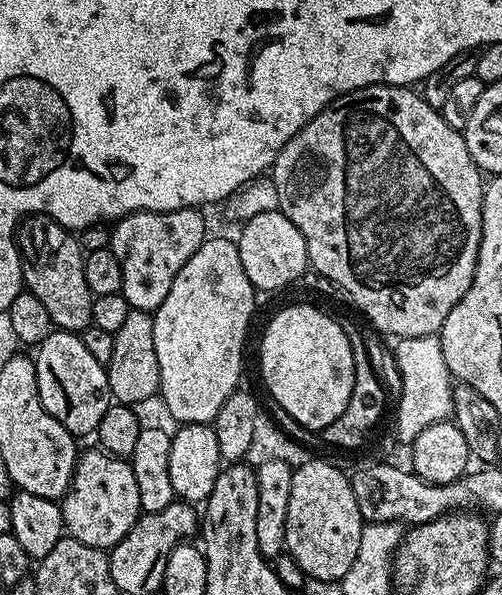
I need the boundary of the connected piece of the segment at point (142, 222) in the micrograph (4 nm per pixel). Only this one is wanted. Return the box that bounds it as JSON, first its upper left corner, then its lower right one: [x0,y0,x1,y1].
[110,208,204,313]

